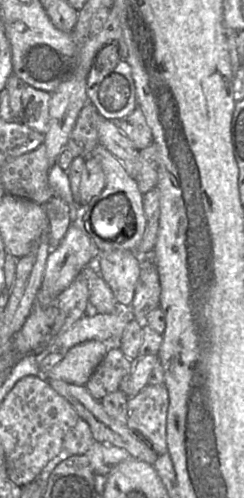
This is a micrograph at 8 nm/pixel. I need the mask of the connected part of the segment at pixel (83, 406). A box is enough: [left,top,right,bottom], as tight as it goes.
[47,379,158,465]

